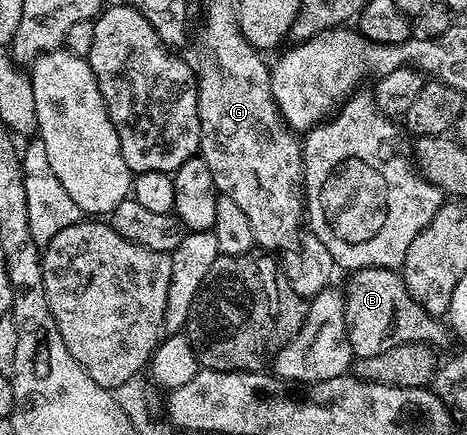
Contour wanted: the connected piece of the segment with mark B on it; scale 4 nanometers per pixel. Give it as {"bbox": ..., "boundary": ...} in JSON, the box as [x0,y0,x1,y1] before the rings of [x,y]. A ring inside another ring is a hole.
{"bbox":[344,266,447,358],"boundary":[[[372,266],[366,270],[354,270],[348,275],[349,287],[344,287],[345,295],[345,326],[349,343],[357,358],[379,356],[387,352],[387,348],[395,348],[408,342],[423,342],[427,346],[440,348],[445,342],[447,326],[440,317],[427,313],[423,307],[412,298],[405,287],[404,277],[396,269],[388,266]]]}

